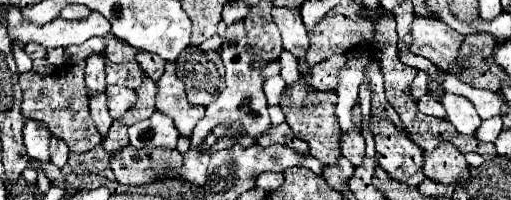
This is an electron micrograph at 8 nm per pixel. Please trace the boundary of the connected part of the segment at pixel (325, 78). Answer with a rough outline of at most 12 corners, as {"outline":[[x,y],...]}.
{"outline":[[343,56],[309,66],[301,58],[299,72],[315,90],[335,90]]}

